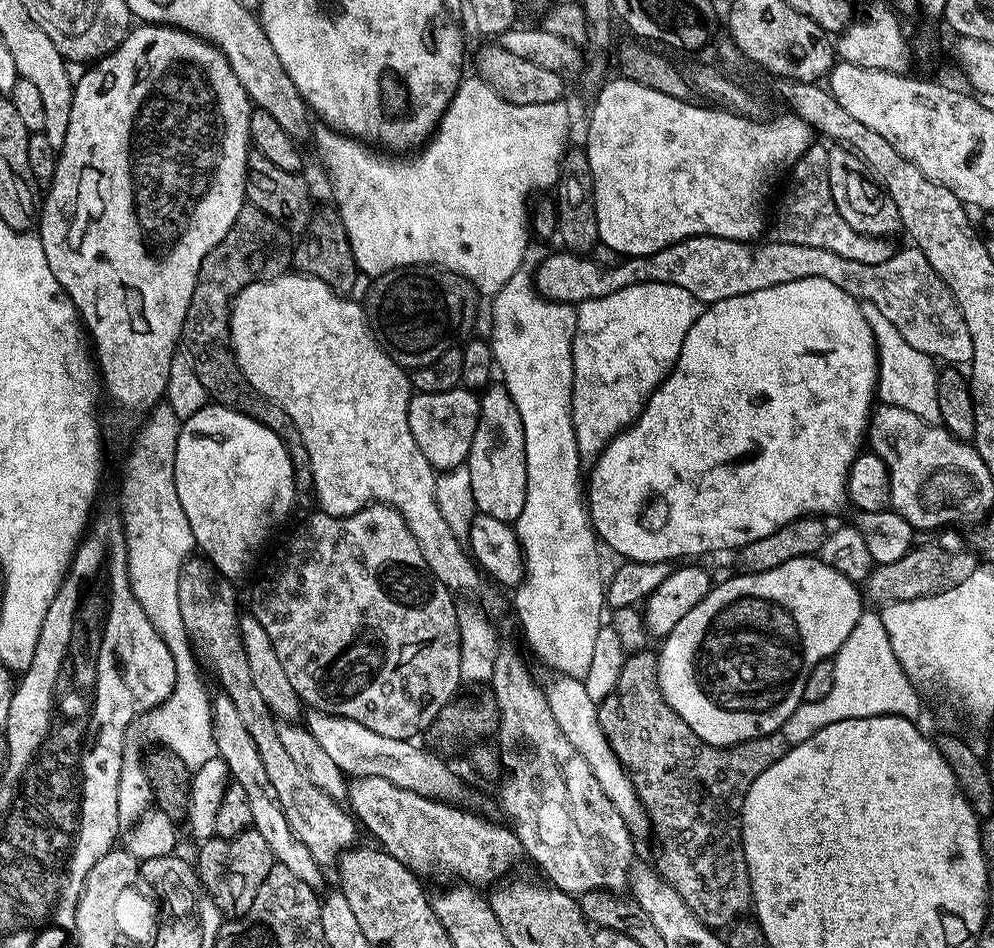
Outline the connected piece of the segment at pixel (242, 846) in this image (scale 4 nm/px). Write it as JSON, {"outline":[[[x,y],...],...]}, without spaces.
{"outline":[[[254,830],[243,832],[232,840],[205,840],[199,845],[194,860],[194,867],[201,881],[206,882],[207,895],[228,918],[241,916],[246,914],[246,910],[250,910],[258,889],[262,887],[262,882],[266,874],[270,874],[274,863],[270,846],[266,846],[262,834]]]}

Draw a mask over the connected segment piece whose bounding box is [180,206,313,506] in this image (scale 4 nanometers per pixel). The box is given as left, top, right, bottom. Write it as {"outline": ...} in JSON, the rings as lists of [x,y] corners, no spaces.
{"outline":[[[246,206],[218,246],[206,254],[198,270],[194,294],[186,310],[184,325],[180,331],[182,348],[188,351],[187,363],[192,365],[192,372],[198,374],[202,386],[206,386],[209,397],[215,403],[238,410],[274,430],[290,454],[292,469],[296,472],[296,504],[302,506],[313,495],[312,471],[306,442],[294,426],[292,419],[267,396],[260,396],[244,379],[232,352],[232,337],[228,330],[228,317],[232,314],[232,299],[246,286],[259,280],[272,280],[289,271],[294,260],[294,236],[283,224],[270,218],[255,206]]]}

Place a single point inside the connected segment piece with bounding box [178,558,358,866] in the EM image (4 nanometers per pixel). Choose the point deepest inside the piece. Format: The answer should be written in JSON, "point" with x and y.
{"point":[208,603]}

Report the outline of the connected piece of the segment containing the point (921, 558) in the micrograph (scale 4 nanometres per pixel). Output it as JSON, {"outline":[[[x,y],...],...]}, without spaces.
{"outline":[[[936,544],[914,546],[898,562],[890,562],[873,567],[871,576],[866,581],[866,596],[877,600],[880,606],[895,604],[897,600],[913,600],[926,598],[934,594],[942,594],[946,590],[954,590],[970,574],[978,569],[978,563],[968,552],[947,552]]]}

